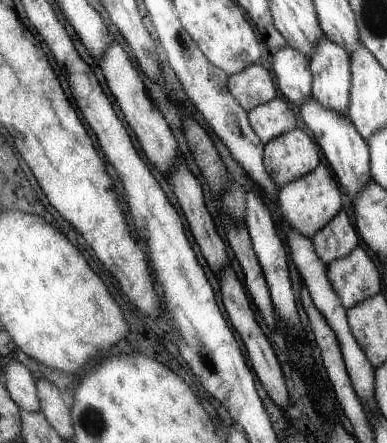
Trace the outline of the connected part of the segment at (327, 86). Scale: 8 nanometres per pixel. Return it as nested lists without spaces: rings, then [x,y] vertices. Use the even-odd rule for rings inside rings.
[[[322,35],[308,58],[313,98],[327,109],[347,116],[352,82],[347,52]]]

